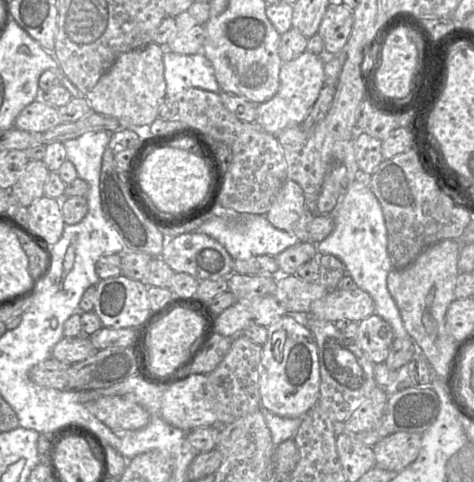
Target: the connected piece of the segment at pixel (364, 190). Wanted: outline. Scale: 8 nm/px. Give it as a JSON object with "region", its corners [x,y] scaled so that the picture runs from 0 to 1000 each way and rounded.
{"region":[[[764,373],[745,376],[722,402],[700,442],[681,446],[700,448],[707,473],[690,494],[667,506],[671,527],[713,533],[751,593],[783,614],[791,631],[791,651],[825,676],[831,699],[863,697],[842,641],[816,598],[816,575],[829,558],[819,527],[816,473],[804,425],[783,392]]]}

